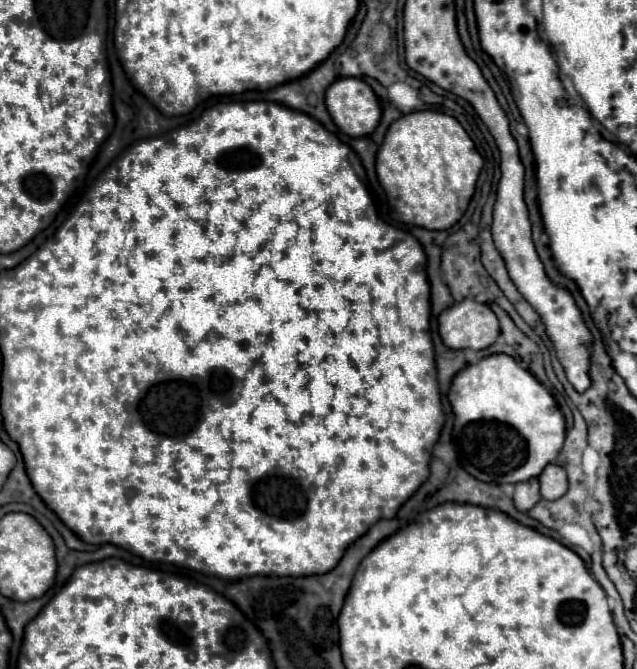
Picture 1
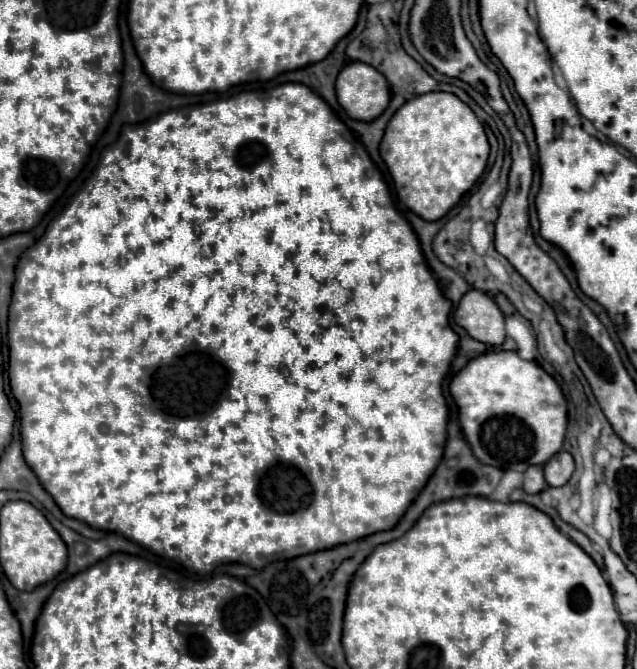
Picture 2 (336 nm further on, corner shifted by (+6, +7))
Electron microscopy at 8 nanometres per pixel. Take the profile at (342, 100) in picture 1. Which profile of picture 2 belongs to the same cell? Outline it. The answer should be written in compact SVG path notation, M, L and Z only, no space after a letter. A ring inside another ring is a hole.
M352 61L336 81L338 103L352 119L372 121L384 113L390 103L390 85L372 65Z

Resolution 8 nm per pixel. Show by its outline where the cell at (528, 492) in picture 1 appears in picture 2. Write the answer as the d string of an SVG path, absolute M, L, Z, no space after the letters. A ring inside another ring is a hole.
M532 465L524 471L524 491L526 493L540 493L546 487L544 469L540 465Z

